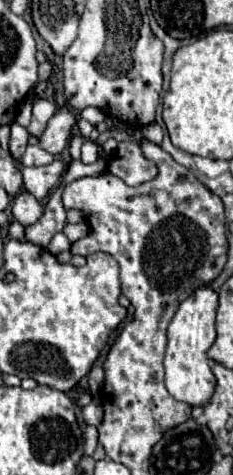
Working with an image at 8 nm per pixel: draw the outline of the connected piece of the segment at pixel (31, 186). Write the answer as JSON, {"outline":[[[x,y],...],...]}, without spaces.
{"outline":[[[55,159],[51,165],[45,165],[45,167],[21,167],[21,173],[23,173],[23,181],[25,181],[25,189],[39,201],[43,201],[49,191],[53,187],[59,185],[59,179],[63,177],[63,171],[65,171],[65,165],[61,159]]]}

